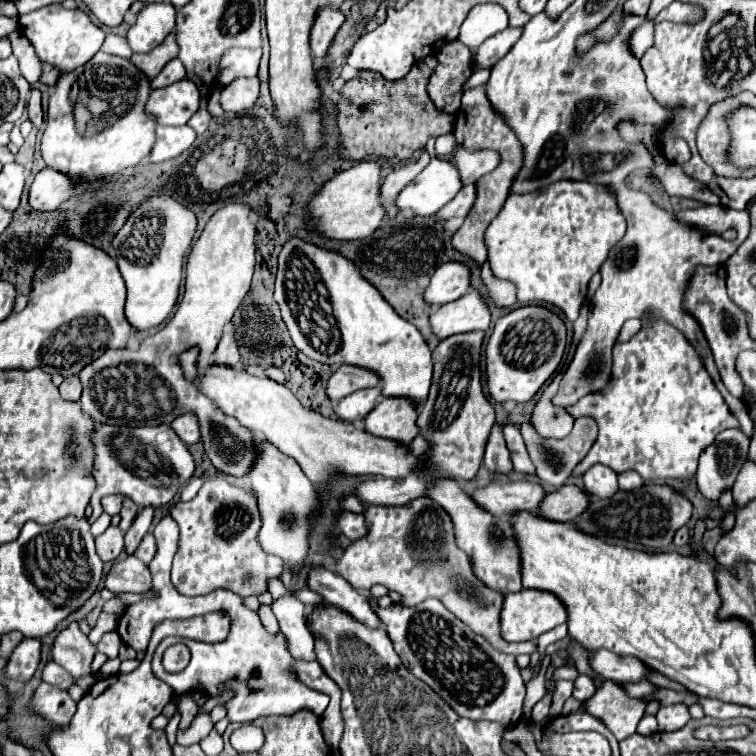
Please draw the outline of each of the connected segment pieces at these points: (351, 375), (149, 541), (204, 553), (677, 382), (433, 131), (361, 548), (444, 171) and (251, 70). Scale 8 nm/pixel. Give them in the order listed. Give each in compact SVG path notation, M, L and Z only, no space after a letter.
M342 364L338 366L338 370L330 376L328 386L326 386L326 394L330 400L338 402L342 398L346 398L348 394L362 390L362 388L372 388L380 382L380 376L368 368L360 368L360 366L350 366L350 364Z
M148 532L144 538L142 538L142 542L140 542L140 546L138 546L138 550L134 552L134 556L138 558L138 560L142 560L144 564L150 564L150 560L154 558L154 552L156 552L156 544L154 544L154 536Z
M222 478L206 480L196 498L190 502L176 502L170 516L180 528L172 584L184 596L200 596L216 588L228 588L242 598L258 596L266 590L268 578L280 576L284 570L284 560L266 554L258 542L262 520L256 496L248 490L232 486Z
M644 318L642 330L628 342L614 346L614 366L610 384L590 396L584 396L576 406L566 408L574 418L592 416L598 422L598 438L572 476L582 476L592 464L600 462L614 472L636 470L644 480L672 480L692 478L698 466L700 452L710 446L724 428L738 428L726 402L716 390L704 362L690 340L664 318Z
M422 58L420 62L416 62L416 66L412 66L412 70L408 72L406 78L394 80L394 82L382 78L380 74L372 74L372 72L362 72L360 76L348 80L342 86L344 96L336 104L336 108L338 108L338 128L342 132L342 144L344 144L342 156L358 162L358 160L374 154L374 156L384 156L390 162L406 162L406 160L412 158L412 154L418 148L426 146L426 142L428 142L430 136L450 134L454 130L454 122L456 122L454 114L446 114L446 112L438 110L434 106L434 102L430 100L428 92L426 92L428 80L430 80L436 64L438 64L436 58Z
M418 498L402 506L366 506L364 510L368 532L352 540L344 552L344 558L336 564L336 572L348 580L356 590L370 590L374 584L382 584L388 590L394 590L402 596L404 606L416 606L426 598L438 598L456 618L460 618L466 626L470 626L476 634L486 636L492 646L504 654L532 654L536 650L534 642L506 642L500 634L500 610L502 610L502 594L488 590L478 578L472 574L468 556L456 548L454 544L454 528L448 514L434 504L430 498Z
M432 156L430 164L416 176L416 180L398 194L396 206L400 210L410 208L420 216L432 216L446 206L462 190L462 186L456 164L452 160Z
M228 50L220 60L220 84L228 86L242 76L256 76L262 50Z

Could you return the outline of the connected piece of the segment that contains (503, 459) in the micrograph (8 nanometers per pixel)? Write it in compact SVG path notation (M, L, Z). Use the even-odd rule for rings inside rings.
M494 424L490 436L488 436L488 444L486 444L486 454L484 454L484 466L490 472L510 472L512 470L512 462L510 462L510 454L502 436L502 424Z

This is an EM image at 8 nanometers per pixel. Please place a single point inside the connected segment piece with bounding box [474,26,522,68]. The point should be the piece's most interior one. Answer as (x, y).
(499, 45)

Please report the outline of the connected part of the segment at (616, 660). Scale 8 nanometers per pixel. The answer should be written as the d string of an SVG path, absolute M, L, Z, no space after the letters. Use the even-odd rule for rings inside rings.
M608 650L590 652L590 666L594 672L598 672L602 678L612 678L618 682L640 682L648 680L648 674L652 672L644 662L640 662L634 656L618 656Z

